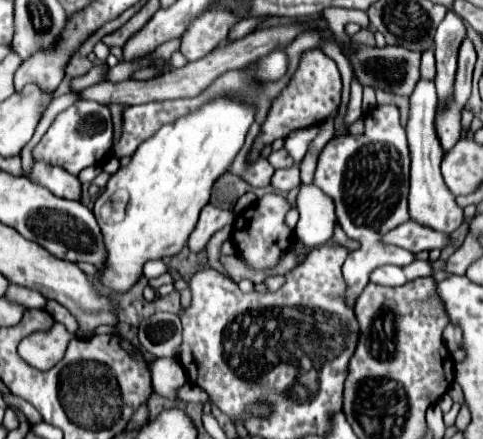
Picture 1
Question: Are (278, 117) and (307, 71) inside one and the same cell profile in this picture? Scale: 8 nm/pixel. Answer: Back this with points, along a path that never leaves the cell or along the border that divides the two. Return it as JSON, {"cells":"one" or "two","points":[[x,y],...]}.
{"cells":"one","points":[[295,113]]}

